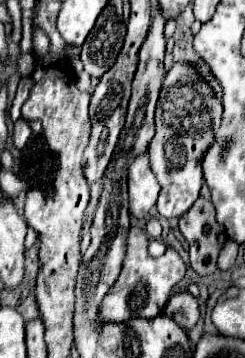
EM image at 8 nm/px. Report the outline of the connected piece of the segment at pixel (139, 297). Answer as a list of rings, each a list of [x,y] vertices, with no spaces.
[[[132,226],[128,234],[128,250],[126,250],[122,272],[116,284],[112,286],[110,294],[104,296],[104,302],[100,304],[102,322],[126,322],[130,318],[158,316],[164,310],[172,288],[184,278],[186,264],[174,248],[166,248],[166,252],[160,258],[152,258],[148,256],[146,246],[148,246],[148,234]]]

